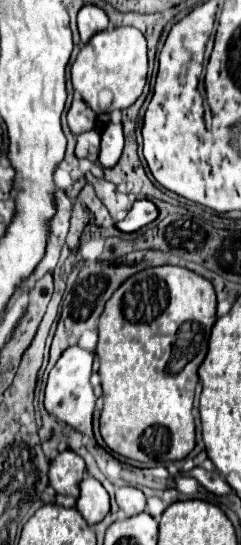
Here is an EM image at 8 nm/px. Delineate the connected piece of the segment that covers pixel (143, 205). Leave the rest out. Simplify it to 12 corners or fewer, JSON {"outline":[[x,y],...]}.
{"outline":[[136,200],[126,218],[116,222],[120,232],[136,232],[154,222],[158,208]]}

